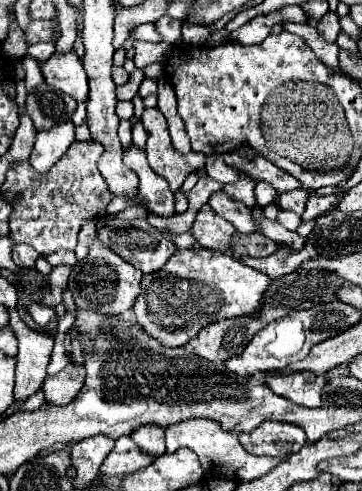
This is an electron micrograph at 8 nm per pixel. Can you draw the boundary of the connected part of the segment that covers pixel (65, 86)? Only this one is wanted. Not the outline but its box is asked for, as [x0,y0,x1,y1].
[38,50,88,102]

